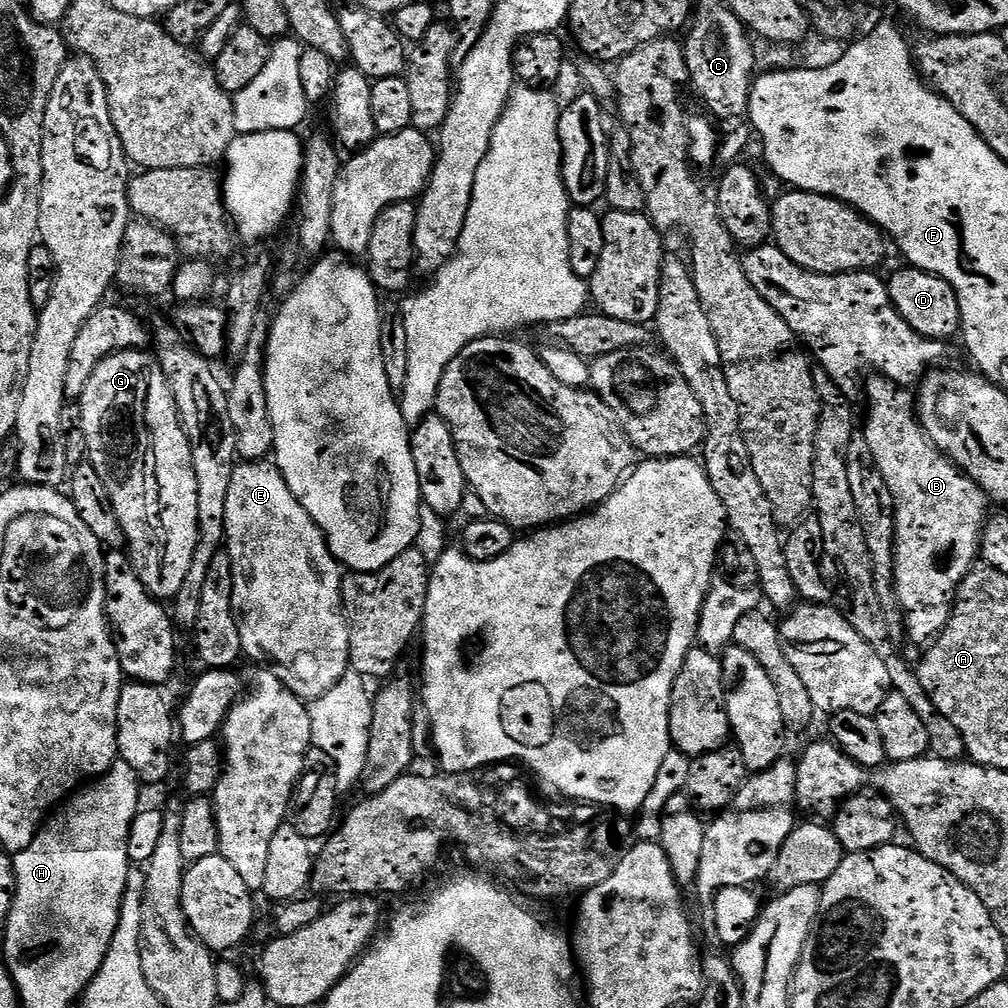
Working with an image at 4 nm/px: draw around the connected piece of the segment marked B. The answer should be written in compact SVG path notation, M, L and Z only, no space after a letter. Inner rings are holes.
M872 374L866 380L867 402L868 421L862 424L862 431L896 504L896 590L904 609L907 639L924 646L935 640L948 625L956 592L981 555L984 526L990 519L990 501L987 494L943 452L939 452L931 438L924 433L914 411L911 391L905 390L888 376Z

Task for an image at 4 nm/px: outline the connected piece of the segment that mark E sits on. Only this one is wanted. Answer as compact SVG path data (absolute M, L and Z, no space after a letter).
M237 463L226 494L224 539L234 565L242 646L269 656L282 673L286 687L301 700L311 702L322 698L350 668L350 632L342 595L342 565L328 548L323 530L288 489L286 478L275 463Z

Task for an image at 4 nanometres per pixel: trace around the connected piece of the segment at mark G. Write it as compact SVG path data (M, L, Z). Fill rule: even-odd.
M138 348L110 354L105 360L100 360L94 374L90 374L90 382L86 382L86 390L78 403L82 410L80 429L86 434L87 459L98 468L102 482L106 482L132 564L152 596L159 600L175 597L186 580L197 549L198 484L193 468L192 444L185 434L177 400L159 360L151 351ZM135 404L136 416L142 422L132 432L131 408Z

